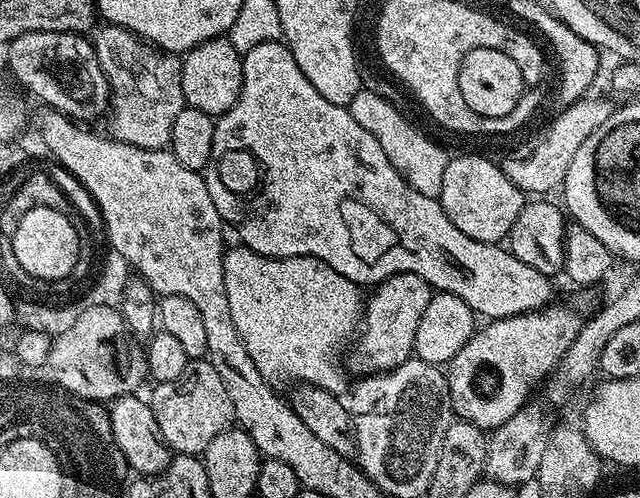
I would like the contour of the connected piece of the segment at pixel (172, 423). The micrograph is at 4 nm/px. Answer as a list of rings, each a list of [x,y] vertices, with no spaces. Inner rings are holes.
[[[205,358],[190,360],[187,368],[175,380],[156,383],[152,387],[153,395],[148,395],[149,407],[155,412],[155,421],[159,424],[159,432],[163,432],[163,440],[167,440],[170,451],[177,454],[192,454],[194,456],[204,455],[207,444],[219,436],[219,432],[230,429],[234,425],[233,405],[231,396],[227,396],[227,384],[219,377],[219,372]]]

